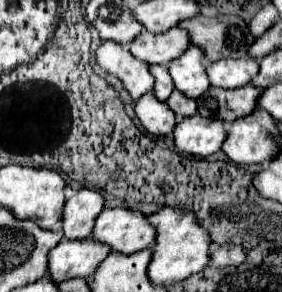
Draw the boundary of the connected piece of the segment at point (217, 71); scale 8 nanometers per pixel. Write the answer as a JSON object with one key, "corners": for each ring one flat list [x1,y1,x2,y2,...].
{"corners":[[250,56,242,60,216,60,206,66,212,86,218,88,240,88,252,82,258,74,258,62]]}

